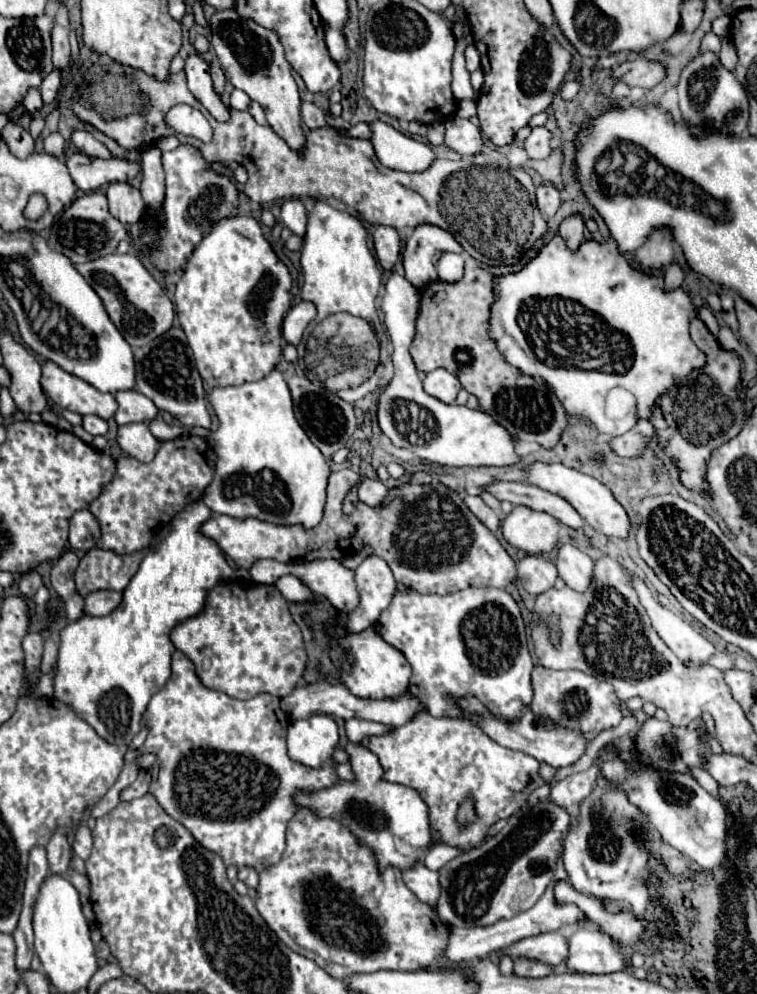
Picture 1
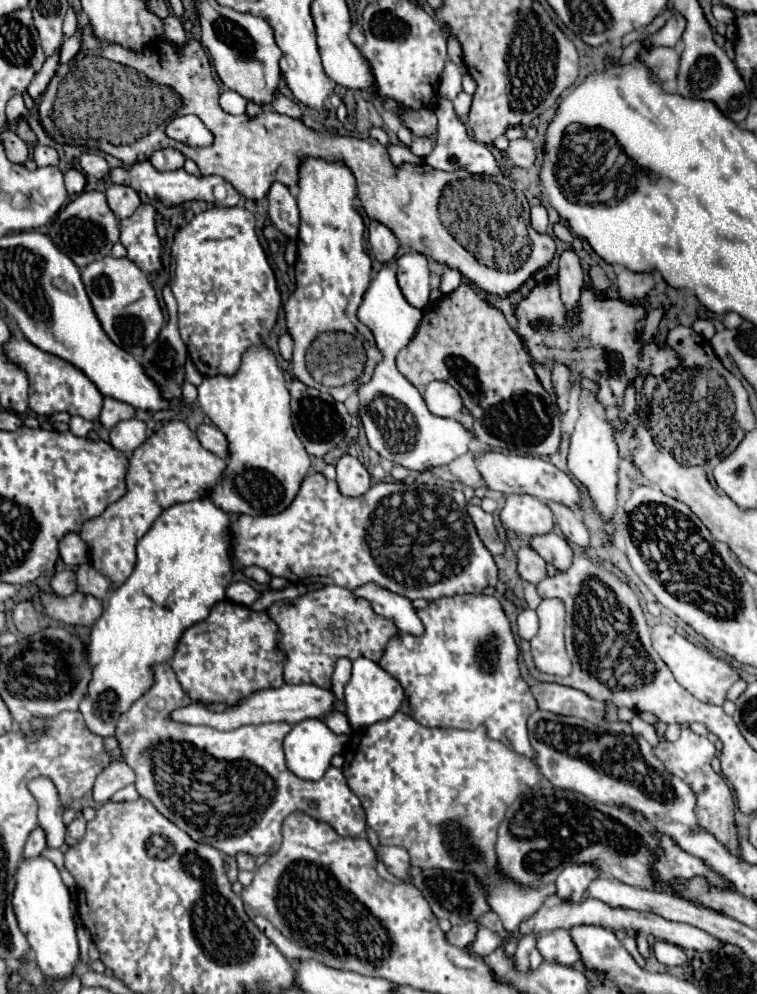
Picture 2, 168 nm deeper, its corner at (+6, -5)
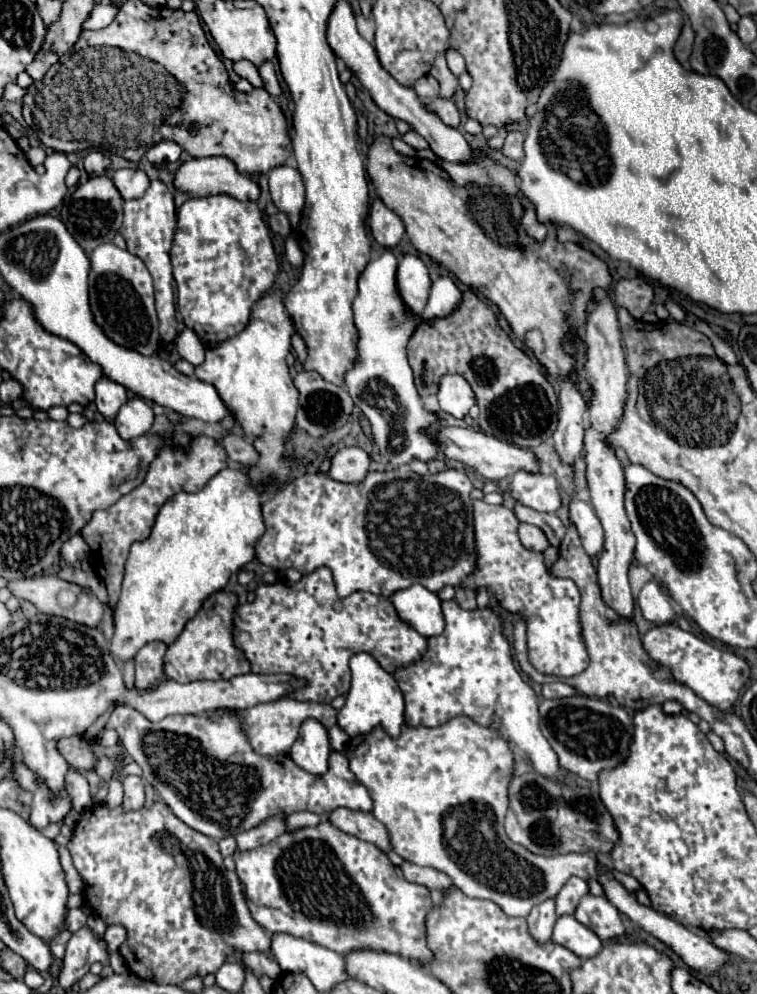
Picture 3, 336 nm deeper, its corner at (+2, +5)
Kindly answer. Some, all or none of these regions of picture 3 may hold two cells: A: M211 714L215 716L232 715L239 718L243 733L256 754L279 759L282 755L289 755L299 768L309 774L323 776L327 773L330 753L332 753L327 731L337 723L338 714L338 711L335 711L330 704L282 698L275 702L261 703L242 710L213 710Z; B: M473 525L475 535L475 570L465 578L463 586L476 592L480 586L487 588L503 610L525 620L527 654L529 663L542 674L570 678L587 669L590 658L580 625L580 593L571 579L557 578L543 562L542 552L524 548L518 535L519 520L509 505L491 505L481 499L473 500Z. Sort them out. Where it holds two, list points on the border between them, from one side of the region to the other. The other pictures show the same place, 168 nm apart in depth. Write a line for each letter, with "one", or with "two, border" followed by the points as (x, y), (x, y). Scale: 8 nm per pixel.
A: two, border (327, 730), (316, 719), (308, 718), (299, 727), (298, 736), (288, 749), (288, 754)
B: one

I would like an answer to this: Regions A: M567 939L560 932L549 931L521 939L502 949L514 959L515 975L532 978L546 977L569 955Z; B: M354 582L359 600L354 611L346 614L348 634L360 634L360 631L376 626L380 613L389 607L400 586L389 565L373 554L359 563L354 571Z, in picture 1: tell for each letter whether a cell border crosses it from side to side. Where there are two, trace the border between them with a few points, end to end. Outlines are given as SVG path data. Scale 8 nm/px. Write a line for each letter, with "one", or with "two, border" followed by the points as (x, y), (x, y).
A: two, border (514, 960), (519, 956), (524, 956), (540, 960), (552, 967)
B: one

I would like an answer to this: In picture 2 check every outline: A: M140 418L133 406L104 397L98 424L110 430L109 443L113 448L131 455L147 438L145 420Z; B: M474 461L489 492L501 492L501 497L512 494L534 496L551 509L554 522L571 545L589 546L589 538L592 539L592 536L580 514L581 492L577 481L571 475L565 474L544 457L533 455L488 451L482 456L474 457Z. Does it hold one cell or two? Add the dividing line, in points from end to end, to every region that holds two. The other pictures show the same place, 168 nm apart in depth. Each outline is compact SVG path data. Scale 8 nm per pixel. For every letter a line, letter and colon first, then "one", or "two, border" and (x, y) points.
A: two, border (137, 416), (122, 419), (109, 429)
B: two, border (545, 502), (547, 500), (557, 501), (579, 513)

